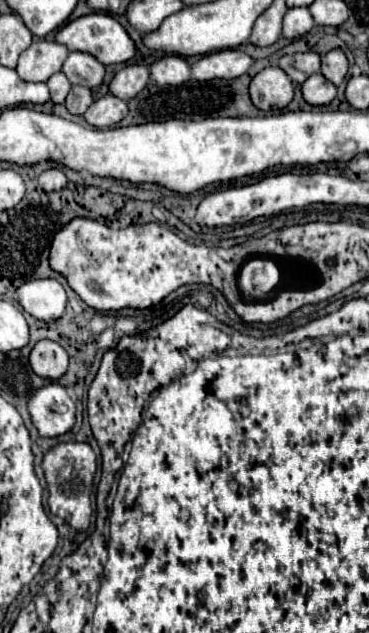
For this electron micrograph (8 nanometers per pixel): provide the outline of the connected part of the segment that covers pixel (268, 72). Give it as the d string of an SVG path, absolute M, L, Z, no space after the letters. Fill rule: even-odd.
M265 67L259 71L249 87L251 101L261 111L283 109L293 99L293 81L281 67Z

